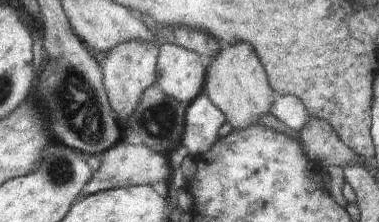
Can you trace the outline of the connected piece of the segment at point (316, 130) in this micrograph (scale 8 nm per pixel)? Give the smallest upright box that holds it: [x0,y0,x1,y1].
[300,116,355,168]

